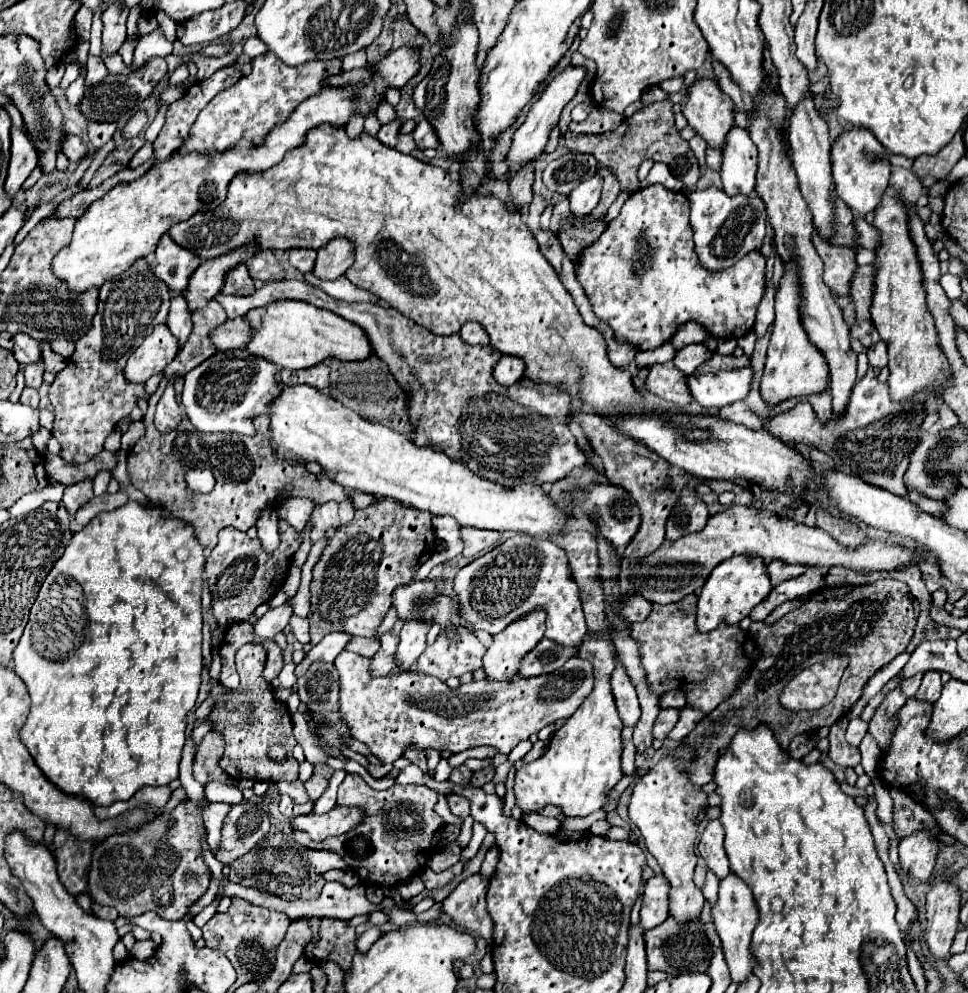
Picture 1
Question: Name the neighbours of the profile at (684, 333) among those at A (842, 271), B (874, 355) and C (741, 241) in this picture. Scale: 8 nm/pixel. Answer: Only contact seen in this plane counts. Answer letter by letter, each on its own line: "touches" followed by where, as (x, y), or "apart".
A: apart
B: apart
C: apart

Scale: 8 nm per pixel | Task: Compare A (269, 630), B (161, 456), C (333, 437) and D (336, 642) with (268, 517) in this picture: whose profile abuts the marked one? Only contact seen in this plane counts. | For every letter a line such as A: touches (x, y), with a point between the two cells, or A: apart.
A: apart
B: touches (261, 513)
C: apart
D: apart

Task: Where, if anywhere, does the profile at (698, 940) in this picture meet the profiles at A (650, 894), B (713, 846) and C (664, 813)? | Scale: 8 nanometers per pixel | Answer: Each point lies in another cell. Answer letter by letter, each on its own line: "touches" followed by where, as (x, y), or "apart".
A: touches (658, 925)
B: apart
C: touches (682, 922)

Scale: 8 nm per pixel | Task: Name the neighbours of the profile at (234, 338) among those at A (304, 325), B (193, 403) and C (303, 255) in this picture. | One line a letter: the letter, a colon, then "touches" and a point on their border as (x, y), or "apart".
A: touches (250, 331)
B: touches (231, 349)
C: apart

